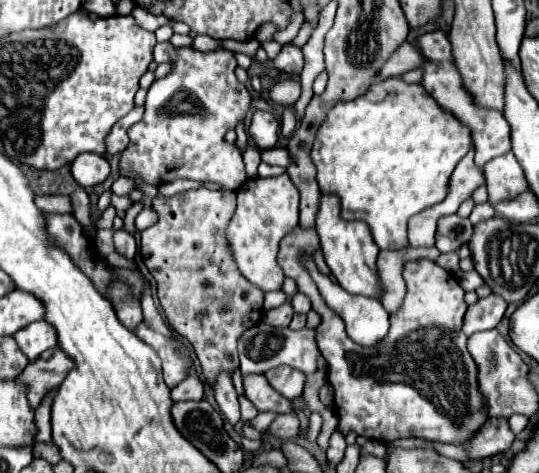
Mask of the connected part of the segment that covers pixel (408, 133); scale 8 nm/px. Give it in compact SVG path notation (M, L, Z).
M396 76L374 82L366 94L350 102L336 104L316 134L312 160L318 168L320 190L324 194L340 196L342 218L364 220L380 250L402 250L408 246L408 220L446 198L450 176L470 148L470 130L458 122L452 112L440 108L422 84L406 84L400 76Z

